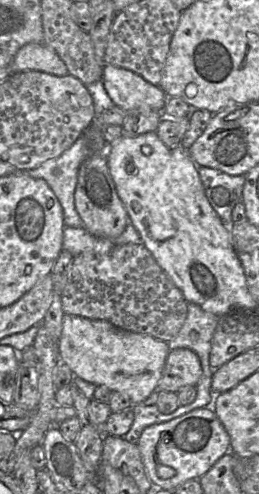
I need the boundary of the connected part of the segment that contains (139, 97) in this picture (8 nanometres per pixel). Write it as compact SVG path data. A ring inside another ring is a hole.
M106 64L102 82L114 105L125 112L164 111L165 92L129 69Z

